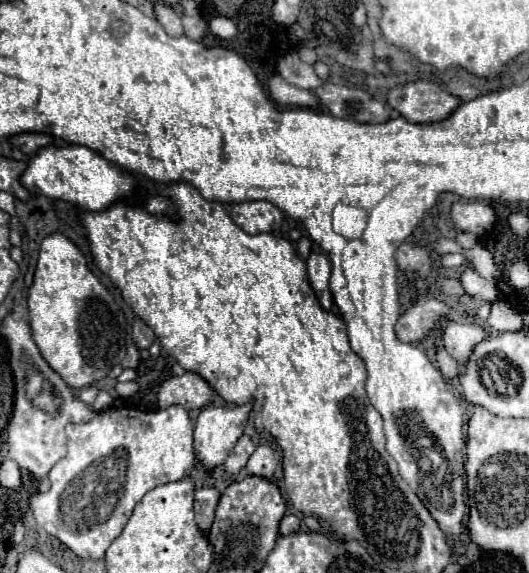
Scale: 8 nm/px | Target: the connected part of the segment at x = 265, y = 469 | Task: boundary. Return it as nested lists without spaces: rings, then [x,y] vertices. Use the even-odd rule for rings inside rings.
[[[260,444],[246,464],[246,474],[272,478],[278,466],[278,454],[272,444]]]

